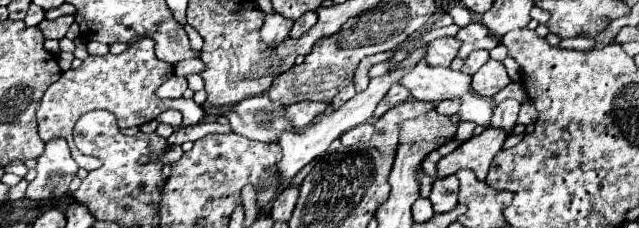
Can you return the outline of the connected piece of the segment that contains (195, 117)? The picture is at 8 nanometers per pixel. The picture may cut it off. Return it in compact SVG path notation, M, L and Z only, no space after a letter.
M141 39L139 43L131 43L127 47L127 51L123 51L121 55L107 53L103 57L87 57L81 67L65 71L45 91L41 105L37 109L39 137L43 141L49 141L51 137L65 137L77 165L91 171L91 169L101 167L101 161L97 157L83 155L73 143L73 127L75 127L77 119L87 111L95 111L95 109L111 111L117 117L121 129L133 127L133 125L139 127L147 121L153 121L153 119L157 119L157 115L161 115L167 109L181 111L183 125L197 125L199 121L203 121L205 111L195 101L191 101L191 99L169 99L167 101L167 99L159 99L155 95L155 91L169 79L169 71L173 73L173 65L159 61L153 53L153 45L155 43L151 43L151 39Z

